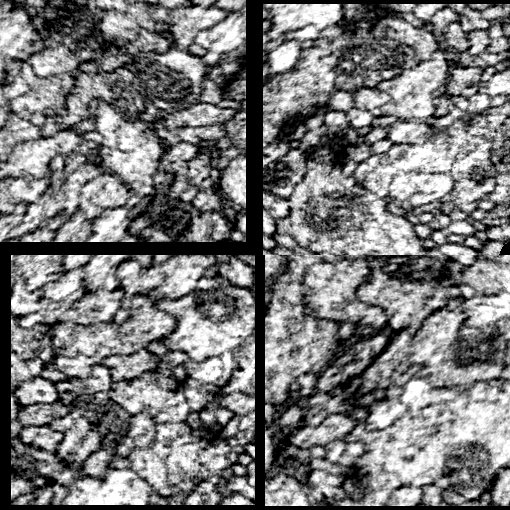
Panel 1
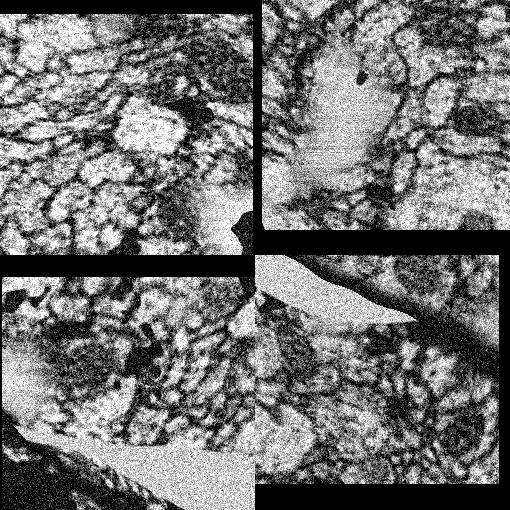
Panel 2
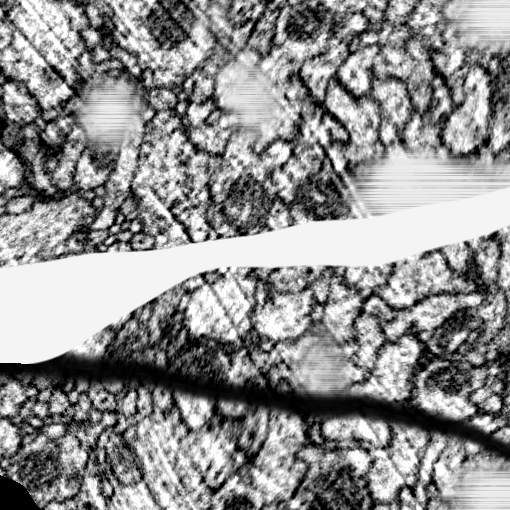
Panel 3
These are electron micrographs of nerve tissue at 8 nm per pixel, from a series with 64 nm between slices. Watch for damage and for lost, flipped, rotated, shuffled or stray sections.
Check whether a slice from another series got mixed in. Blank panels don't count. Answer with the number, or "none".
none

